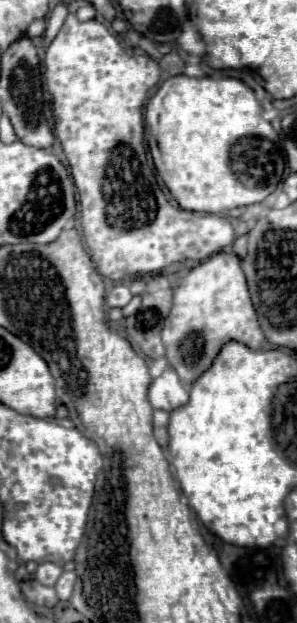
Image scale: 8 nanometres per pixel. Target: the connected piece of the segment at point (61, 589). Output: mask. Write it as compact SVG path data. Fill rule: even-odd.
M64 572L58 582L56 582L56 592L58 592L58 598L60 600L68 600L72 596L72 590L74 590L74 582L76 582L76 572Z

